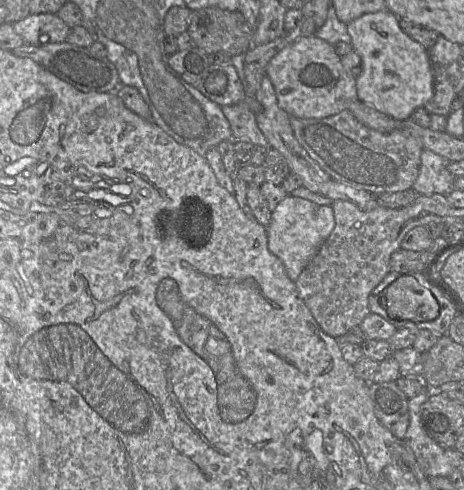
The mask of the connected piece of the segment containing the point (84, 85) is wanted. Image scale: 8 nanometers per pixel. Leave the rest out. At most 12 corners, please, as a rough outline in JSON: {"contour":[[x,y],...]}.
{"contour":[[67,41],[12,51],[84,93],[121,84],[106,57]]}

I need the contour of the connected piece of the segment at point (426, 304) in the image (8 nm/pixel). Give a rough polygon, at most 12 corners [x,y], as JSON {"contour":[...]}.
{"contour":[[408,275],[381,292],[396,320],[439,316],[432,292]]}

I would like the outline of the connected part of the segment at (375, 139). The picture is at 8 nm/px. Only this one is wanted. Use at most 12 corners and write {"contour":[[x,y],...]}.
{"contour":[[348,109],[290,116],[332,180],[376,196],[409,190],[423,145]]}

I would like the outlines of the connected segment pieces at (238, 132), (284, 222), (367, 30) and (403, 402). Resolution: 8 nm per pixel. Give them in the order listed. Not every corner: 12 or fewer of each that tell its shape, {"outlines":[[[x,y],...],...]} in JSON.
{"outlines":[[[244,103],[221,107],[233,140],[270,148]],[[287,195],[268,248],[296,282],[335,227],[331,206]],[[389,10],[347,24],[358,100],[407,120],[433,97],[428,50]],[[395,381],[369,384],[378,421],[402,440],[408,398]]]}

